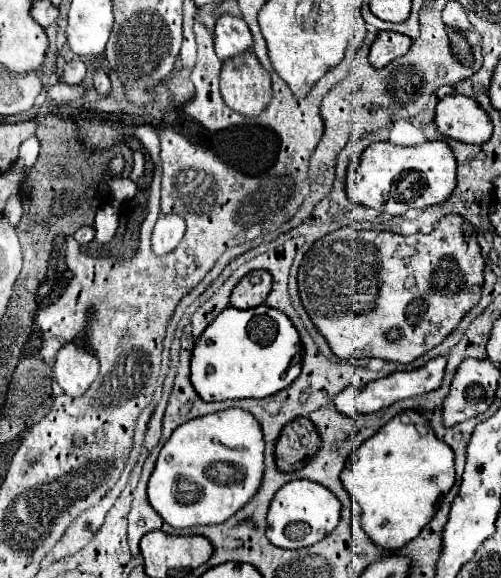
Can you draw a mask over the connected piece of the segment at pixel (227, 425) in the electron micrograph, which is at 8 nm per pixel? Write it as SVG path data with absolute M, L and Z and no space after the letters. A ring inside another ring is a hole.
M242 408L206 414L178 426L160 450L156 468L148 482L148 500L166 524L174 528L192 528L204 524L222 524L244 508L264 478L264 432L260 422ZM220 436L238 436L244 448L222 444Z

